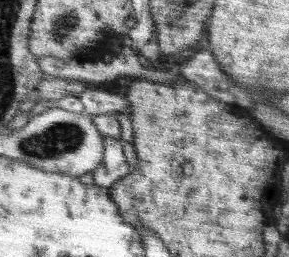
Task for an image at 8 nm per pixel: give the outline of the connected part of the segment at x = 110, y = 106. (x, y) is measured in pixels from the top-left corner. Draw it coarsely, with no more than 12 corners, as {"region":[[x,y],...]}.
{"region":[[91,89],[81,94],[91,115],[128,113],[129,97]]}

